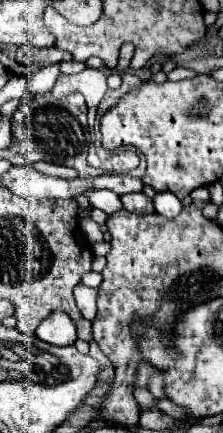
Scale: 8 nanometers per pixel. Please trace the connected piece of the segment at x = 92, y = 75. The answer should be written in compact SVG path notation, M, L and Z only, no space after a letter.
M86 68L78 74L72 74L72 76L60 74L56 80L56 86L52 90L54 98L62 98L62 96L68 96L72 92L80 92L86 98L88 114L96 116L96 108L102 102L104 94L108 92L106 74L100 70L92 70L92 68Z

